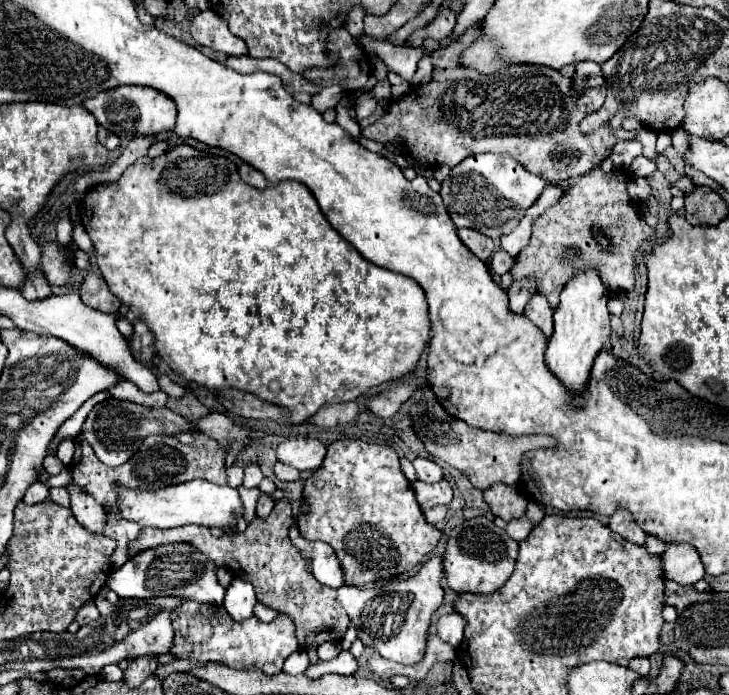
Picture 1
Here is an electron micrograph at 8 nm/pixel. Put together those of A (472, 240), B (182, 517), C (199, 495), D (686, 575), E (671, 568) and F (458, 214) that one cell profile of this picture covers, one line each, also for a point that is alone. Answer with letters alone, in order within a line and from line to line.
A
B C
D E
F

